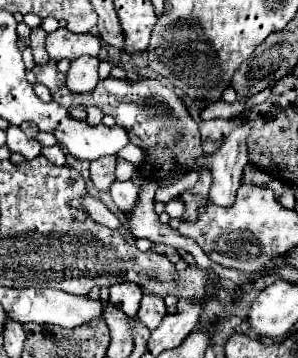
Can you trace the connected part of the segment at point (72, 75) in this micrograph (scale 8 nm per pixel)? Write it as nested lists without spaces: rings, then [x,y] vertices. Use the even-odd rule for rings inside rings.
[[[81,56],[71,62],[67,70],[67,88],[75,94],[87,94],[91,92],[99,78],[97,78],[97,68],[99,68],[99,58],[93,56]]]

